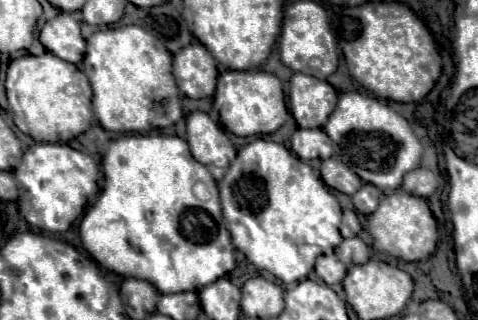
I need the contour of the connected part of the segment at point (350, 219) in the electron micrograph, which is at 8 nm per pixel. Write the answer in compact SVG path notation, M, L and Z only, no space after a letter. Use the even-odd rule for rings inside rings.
M345 210L345 214L343 214L343 222L341 222L341 232L343 232L343 230L345 230L347 236L355 236L355 234L359 234L361 226L359 226L359 220L357 220L357 214L355 214L355 212Z

